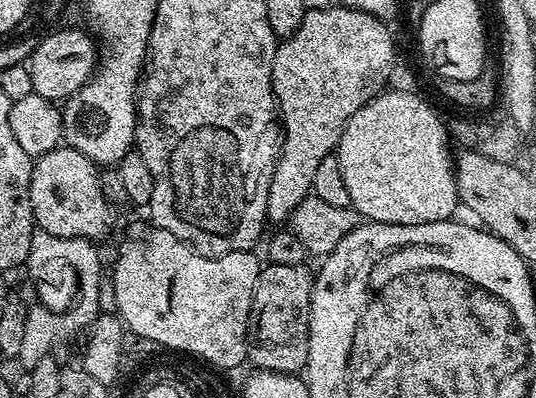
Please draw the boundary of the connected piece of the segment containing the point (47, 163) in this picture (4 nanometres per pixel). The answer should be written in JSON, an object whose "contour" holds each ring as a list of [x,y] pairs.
{"contour":[[[58,147],[36,158],[29,190],[37,229],[63,238],[84,237],[94,243],[113,229],[115,209],[103,195],[103,187],[99,187],[98,166],[79,151]]]}

